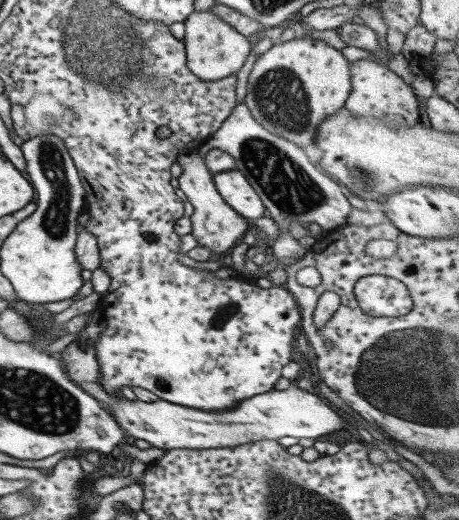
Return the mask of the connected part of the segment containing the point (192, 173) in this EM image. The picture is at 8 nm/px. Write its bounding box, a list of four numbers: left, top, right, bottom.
[175,148,248,256]

